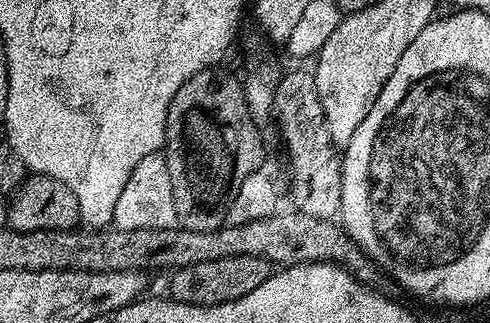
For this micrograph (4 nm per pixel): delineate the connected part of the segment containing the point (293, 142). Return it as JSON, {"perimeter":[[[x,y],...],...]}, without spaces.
{"perimeter":[[[290,71],[278,80],[278,88],[274,90],[273,114],[278,115],[278,123],[282,126],[282,135],[286,138],[286,147],[290,150],[290,163],[294,166],[294,176],[290,179],[290,199],[294,202],[293,210],[299,215],[316,217],[317,219],[334,219],[342,210],[342,161],[339,152],[330,141],[326,125],[326,114],[320,105],[320,97],[316,93],[314,76],[307,71]]]}

